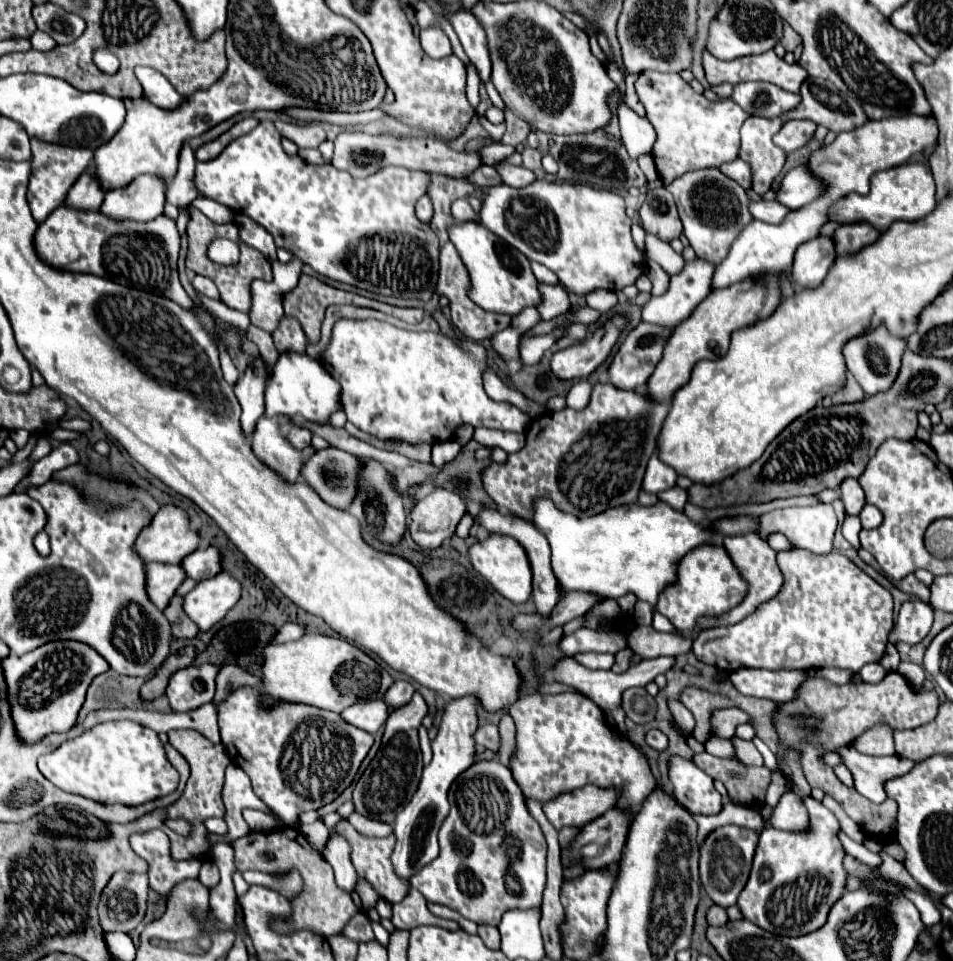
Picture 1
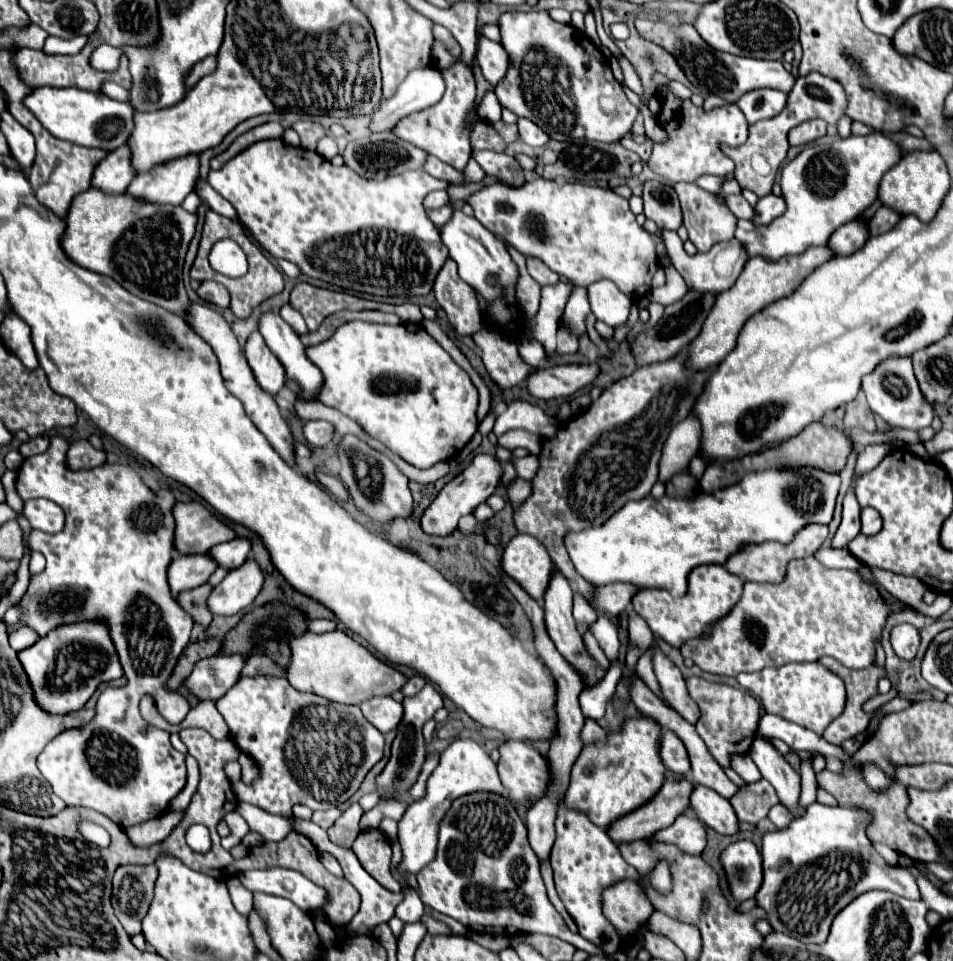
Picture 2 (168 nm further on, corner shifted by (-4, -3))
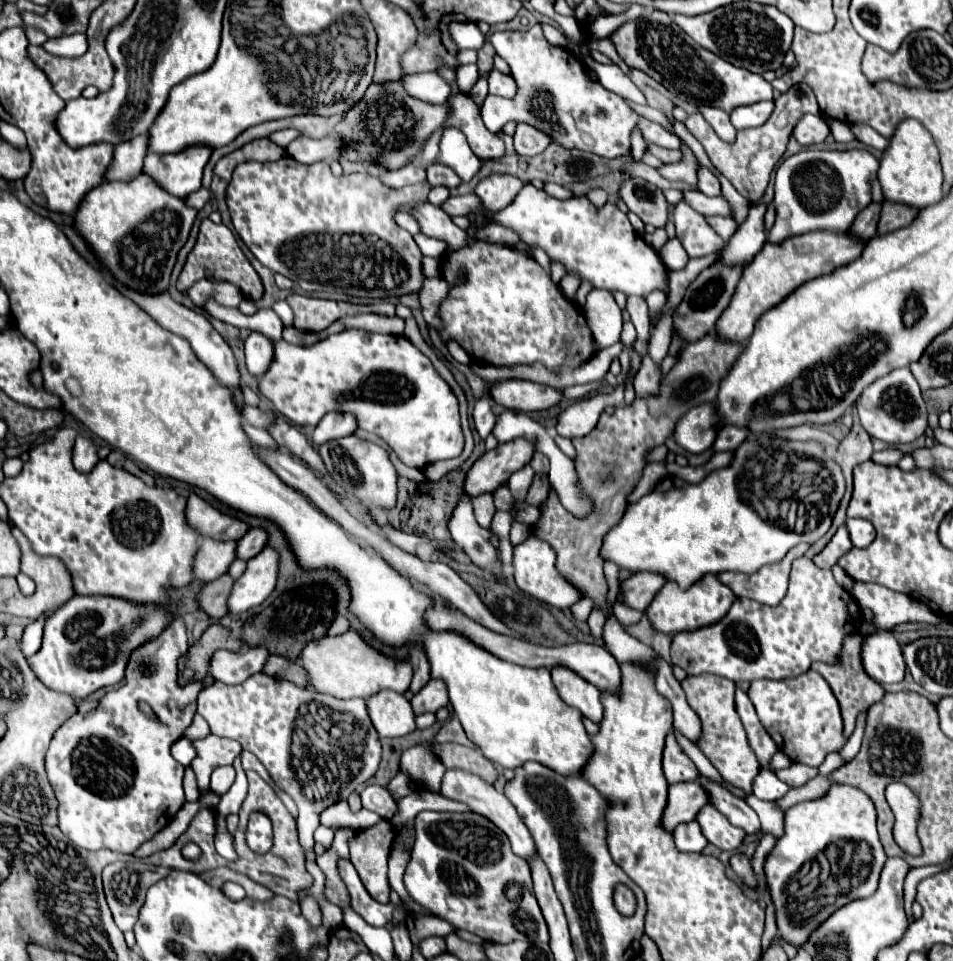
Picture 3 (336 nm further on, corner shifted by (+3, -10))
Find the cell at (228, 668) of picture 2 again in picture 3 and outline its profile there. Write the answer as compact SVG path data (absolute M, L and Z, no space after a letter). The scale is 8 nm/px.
M264 647L242 649L238 653L232 651L216 651L210 659L210 675L214 681L226 685L238 685L254 673L260 673L268 651Z

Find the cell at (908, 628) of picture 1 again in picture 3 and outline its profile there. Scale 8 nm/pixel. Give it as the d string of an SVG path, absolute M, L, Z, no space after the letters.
M876 633L864 639L862 645L864 669L878 683L898 683L904 679L906 663L902 647L892 633Z

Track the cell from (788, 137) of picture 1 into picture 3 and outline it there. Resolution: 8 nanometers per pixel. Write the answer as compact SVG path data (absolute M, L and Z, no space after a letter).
M804 115L798 125L794 127L794 139L800 145L814 145L814 143L822 143L828 137L830 129L824 121L824 117L816 117L816 115Z

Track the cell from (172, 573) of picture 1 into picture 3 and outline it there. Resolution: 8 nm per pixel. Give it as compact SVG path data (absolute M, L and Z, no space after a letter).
M202 539L198 553L194 555L194 563L192 563L194 581L208 583L224 575L228 565L234 561L234 545L236 545L234 541L222 543L222 541Z

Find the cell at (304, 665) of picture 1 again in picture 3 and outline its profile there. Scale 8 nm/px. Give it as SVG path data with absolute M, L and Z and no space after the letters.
M346 631L338 637L322 637L310 641L302 655L300 663L308 673L308 685L318 693L332 695L336 699L368 699L382 689L390 689L396 693L406 693L410 679L412 679L412 661L394 661L370 645L366 645L356 631Z

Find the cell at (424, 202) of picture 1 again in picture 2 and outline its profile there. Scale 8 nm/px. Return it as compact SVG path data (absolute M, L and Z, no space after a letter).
M443 190L443 192L431 192L427 198L425 198L425 208L441 208L441 206L445 206L449 202L449 196L447 196L447 192Z

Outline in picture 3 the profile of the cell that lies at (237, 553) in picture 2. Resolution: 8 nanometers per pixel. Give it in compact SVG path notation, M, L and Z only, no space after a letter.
M250 529L240 541L236 541L236 559L252 559L266 545L266 533L262 529Z

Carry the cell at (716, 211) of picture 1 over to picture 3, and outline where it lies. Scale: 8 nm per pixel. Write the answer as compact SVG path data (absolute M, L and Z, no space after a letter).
M686 201L674 207L676 239L690 257L706 257L724 247L722 237L708 225L706 217L694 211Z

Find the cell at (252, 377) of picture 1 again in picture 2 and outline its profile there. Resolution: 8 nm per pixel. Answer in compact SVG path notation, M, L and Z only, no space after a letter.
M253 332L249 336L245 344L245 356L259 386L269 394L277 394L285 384L285 368L259 332Z

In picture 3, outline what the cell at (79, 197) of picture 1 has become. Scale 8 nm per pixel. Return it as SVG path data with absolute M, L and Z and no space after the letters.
M138 135L132 141L120 143L114 147L114 161L108 165L104 179L128 183L142 171L142 161L146 157L148 145L146 135Z

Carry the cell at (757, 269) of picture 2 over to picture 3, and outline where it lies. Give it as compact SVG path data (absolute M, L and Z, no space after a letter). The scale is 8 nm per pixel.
M808 233L800 237L792 237L784 245L764 245L764 249L744 267L742 277L736 285L736 291L716 321L716 335L724 341L744 343L750 339L756 319L768 309L776 307L786 295L790 295L796 287L806 283L808 279L820 277L824 273L858 259L864 249L864 243L854 241L848 233Z

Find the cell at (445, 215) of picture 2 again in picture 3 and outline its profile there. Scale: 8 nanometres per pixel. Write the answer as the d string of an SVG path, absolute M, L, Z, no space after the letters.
M398 211L398 213L396 213L396 223L398 223L400 227L404 227L404 229L406 229L408 233L412 233L412 235L420 233L418 221L416 221L408 211Z

